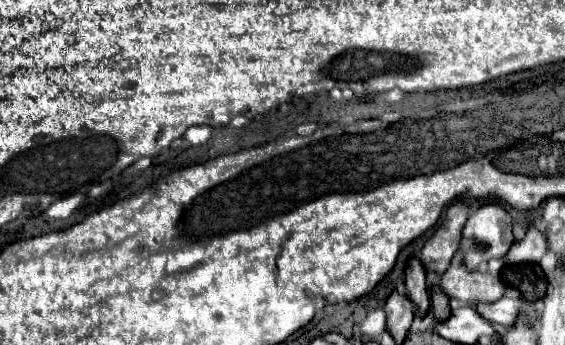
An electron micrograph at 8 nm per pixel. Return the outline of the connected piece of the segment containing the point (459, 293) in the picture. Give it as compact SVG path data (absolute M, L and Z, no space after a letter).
M461 250L455 252L451 266L441 276L441 288L449 298L461 298L463 302L477 302L477 300L479 302L497 302L505 294L505 284L501 280L497 280L495 276L491 276L489 272L481 274L481 272L475 272L475 270L467 270Z

